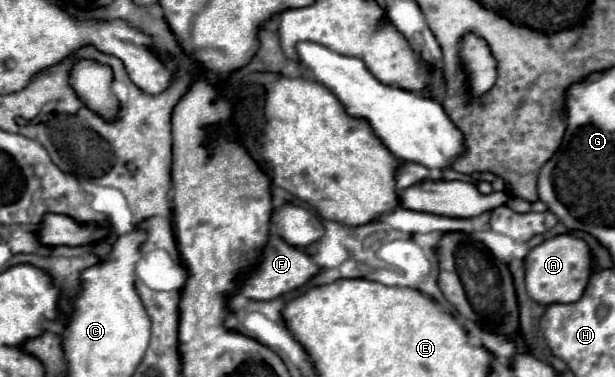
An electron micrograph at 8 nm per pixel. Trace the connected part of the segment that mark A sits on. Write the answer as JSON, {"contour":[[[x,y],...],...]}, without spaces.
{"contour":[[[558,235],[542,241],[526,255],[524,273],[526,291],[534,301],[542,305],[574,303],[582,297],[584,287],[588,285],[588,279],[592,275],[592,255],[586,241],[576,239],[572,235]]]}

